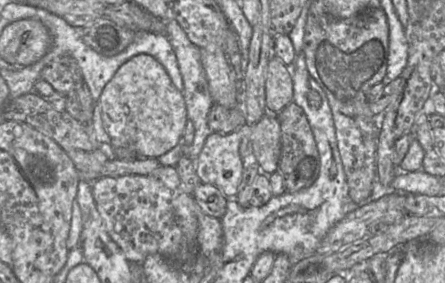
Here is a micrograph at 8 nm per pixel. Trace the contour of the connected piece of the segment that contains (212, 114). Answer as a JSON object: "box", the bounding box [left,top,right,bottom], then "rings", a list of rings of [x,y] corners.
{"box":[208,79,246,133],"rings":[[[238,79],[238,105],[227,108],[220,104],[213,104],[208,114],[208,126],[212,132],[230,133],[246,124],[244,110],[242,108],[243,79]]]}

